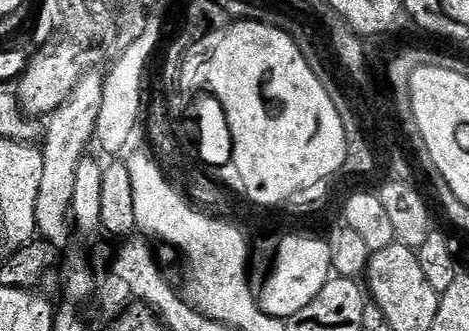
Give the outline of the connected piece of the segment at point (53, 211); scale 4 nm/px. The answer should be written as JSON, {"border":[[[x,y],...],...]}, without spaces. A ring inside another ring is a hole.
{"border":[[[93,69],[85,72],[78,81],[73,93],[66,102],[59,106],[58,111],[53,115],[49,125],[47,123],[42,144],[40,147],[43,155],[42,181],[39,183],[38,201],[35,203],[35,223],[39,236],[51,248],[52,246],[62,249],[70,241],[71,228],[67,227],[64,221],[67,212],[71,210],[74,195],[74,181],[76,180],[76,169],[79,161],[87,154],[88,143],[92,143],[98,113],[102,106],[102,95],[104,85],[103,72]],[[58,113],[64,115],[60,115]],[[72,115],[80,115],[80,123],[73,123]]]}

